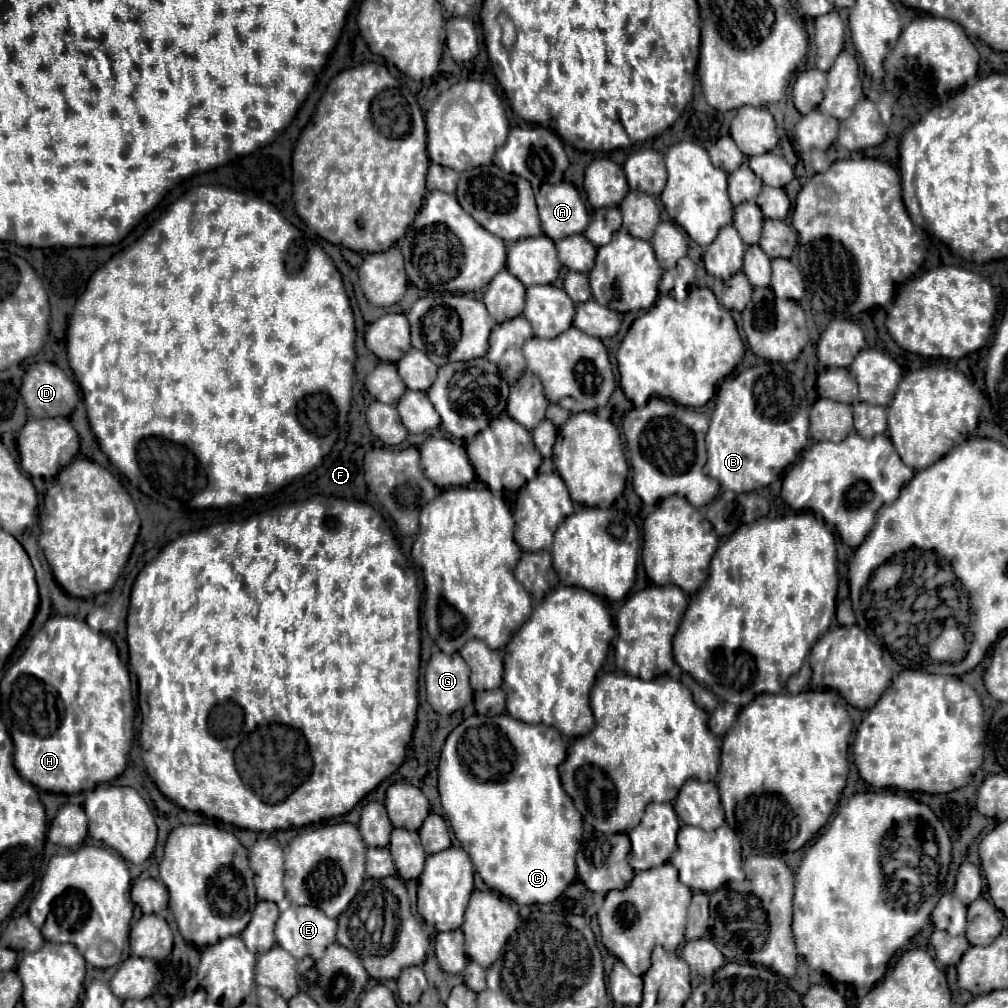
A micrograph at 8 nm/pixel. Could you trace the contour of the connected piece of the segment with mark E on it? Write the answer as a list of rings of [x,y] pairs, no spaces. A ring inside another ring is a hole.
[[[289,906],[275,926],[277,944],[297,960],[305,956],[321,958],[325,948],[335,942],[335,932],[337,920],[313,906]]]

